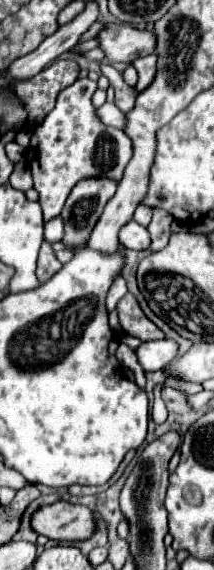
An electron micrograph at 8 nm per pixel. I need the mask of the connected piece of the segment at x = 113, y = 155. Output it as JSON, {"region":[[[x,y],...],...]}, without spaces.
{"region":[[[89,77],[77,79],[75,85],[63,89],[57,97],[55,109],[43,119],[43,123],[35,127],[31,145],[25,151],[25,157],[29,159],[33,173],[33,189],[39,193],[39,205],[43,209],[45,223],[61,213],[69,189],[73,189],[77,181],[87,177],[105,177],[119,183],[125,165],[133,155],[131,139],[125,137],[121,129],[111,129],[97,121],[95,107],[91,103],[95,89],[97,83]]]}

